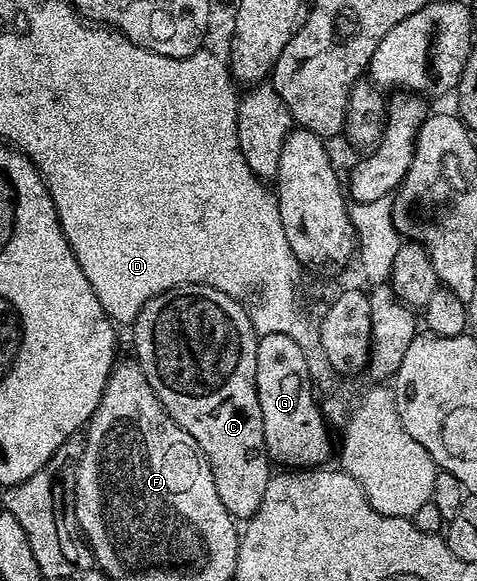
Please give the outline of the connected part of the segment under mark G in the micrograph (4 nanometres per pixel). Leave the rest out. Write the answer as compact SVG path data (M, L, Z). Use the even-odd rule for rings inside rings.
M288 334L264 335L259 337L257 343L257 399L260 400L261 419L264 422L265 449L273 464L286 469L319 468L329 462L327 459L332 451L327 427L329 424L319 402L313 397L314 384L309 377L304 349L305 346L301 342L289 338Z

